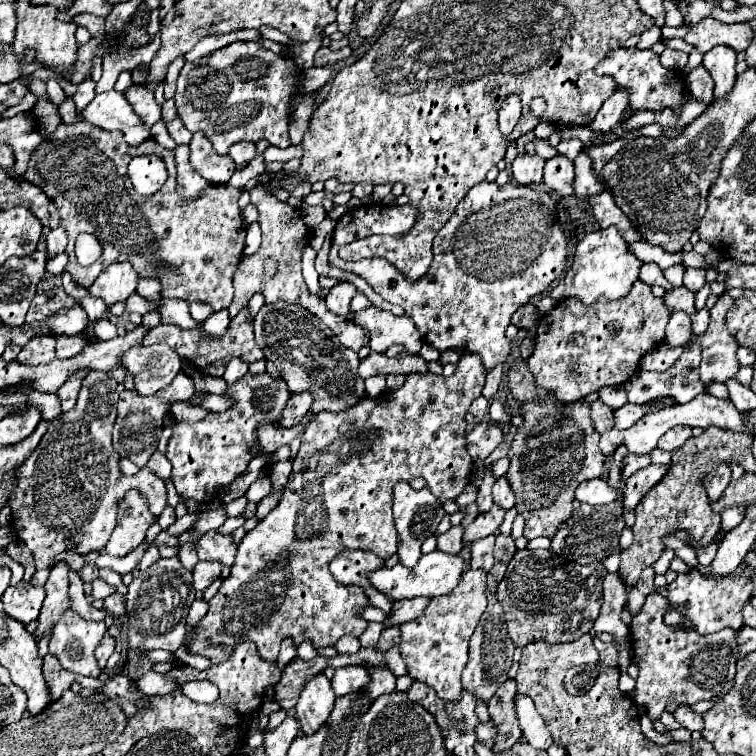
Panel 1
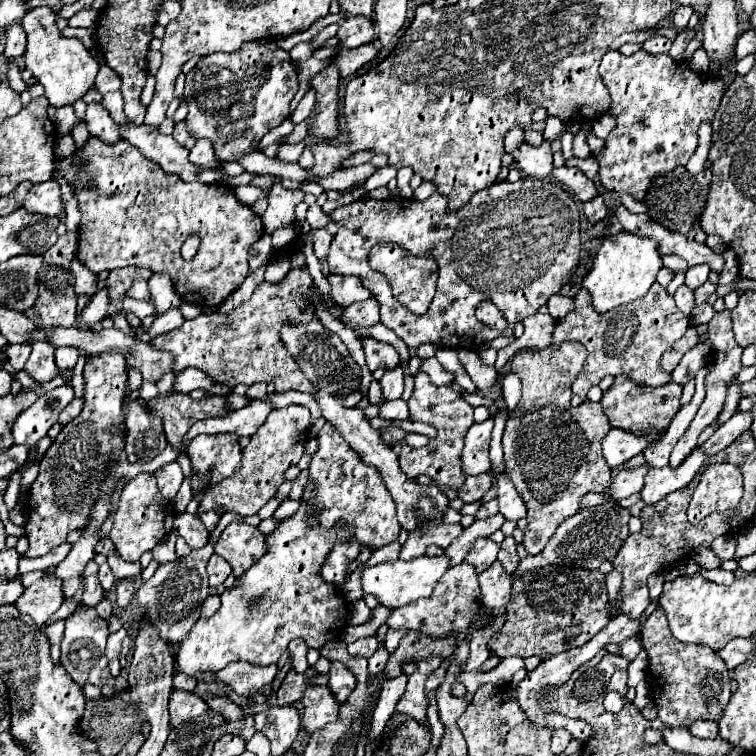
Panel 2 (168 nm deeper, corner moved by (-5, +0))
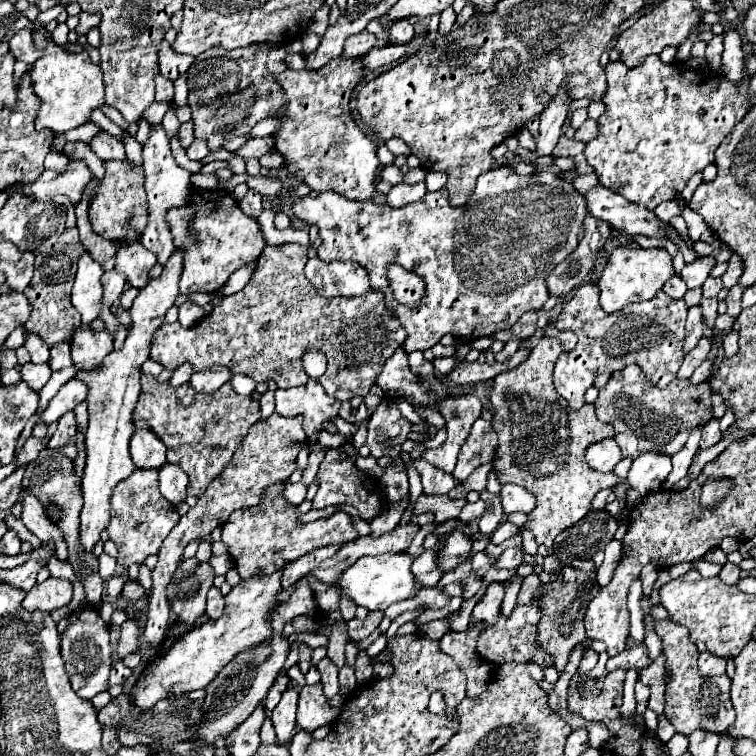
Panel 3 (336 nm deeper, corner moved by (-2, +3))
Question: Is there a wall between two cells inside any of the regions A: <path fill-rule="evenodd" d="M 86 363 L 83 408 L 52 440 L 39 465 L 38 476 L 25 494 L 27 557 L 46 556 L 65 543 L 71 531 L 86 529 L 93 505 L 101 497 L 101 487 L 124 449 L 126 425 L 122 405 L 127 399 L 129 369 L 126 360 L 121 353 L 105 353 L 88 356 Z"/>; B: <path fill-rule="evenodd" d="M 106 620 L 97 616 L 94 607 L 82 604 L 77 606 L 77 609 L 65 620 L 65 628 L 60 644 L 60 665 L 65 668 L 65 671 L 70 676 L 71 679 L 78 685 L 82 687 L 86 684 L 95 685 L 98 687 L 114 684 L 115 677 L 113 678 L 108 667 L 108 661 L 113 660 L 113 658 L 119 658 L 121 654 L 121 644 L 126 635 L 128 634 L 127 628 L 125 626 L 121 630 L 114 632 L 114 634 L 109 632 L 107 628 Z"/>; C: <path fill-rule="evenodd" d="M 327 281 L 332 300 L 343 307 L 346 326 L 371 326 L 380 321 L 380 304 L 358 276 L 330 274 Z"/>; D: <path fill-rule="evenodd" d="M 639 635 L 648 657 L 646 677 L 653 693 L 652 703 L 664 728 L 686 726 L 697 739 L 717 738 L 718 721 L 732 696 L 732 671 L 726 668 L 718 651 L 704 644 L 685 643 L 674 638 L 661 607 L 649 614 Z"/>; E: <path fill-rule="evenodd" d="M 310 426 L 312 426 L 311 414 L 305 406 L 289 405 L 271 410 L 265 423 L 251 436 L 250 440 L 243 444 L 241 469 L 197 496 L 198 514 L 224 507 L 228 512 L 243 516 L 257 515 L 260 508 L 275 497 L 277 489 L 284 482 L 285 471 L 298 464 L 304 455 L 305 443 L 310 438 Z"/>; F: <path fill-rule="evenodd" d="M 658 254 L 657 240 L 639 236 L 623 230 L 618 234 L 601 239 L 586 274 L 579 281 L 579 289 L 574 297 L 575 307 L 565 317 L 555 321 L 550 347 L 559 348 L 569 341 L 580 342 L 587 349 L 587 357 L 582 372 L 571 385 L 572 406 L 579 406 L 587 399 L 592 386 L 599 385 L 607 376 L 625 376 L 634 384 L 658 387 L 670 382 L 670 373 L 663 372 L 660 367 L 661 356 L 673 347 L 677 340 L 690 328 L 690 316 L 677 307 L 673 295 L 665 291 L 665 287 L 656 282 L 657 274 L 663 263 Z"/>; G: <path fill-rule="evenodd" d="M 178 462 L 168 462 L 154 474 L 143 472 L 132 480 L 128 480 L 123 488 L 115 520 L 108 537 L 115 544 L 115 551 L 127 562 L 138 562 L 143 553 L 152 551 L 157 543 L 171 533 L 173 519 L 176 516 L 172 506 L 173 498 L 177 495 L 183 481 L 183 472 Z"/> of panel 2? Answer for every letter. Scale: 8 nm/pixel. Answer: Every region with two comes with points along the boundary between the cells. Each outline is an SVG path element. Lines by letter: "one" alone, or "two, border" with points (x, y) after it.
A: one
B: two, border (109, 632), (104, 647), (104, 655), (107, 661)
C: two, border (371, 297), (350, 303), (343, 309)
D: two, border (717, 721), (698, 718), (688, 727)
E: one
F: two, border (655, 280), (643, 297), (616, 305), (602, 313), (592, 306), (589, 294), (580, 289)
G: two, border (154, 472), (158, 490), (170, 501)

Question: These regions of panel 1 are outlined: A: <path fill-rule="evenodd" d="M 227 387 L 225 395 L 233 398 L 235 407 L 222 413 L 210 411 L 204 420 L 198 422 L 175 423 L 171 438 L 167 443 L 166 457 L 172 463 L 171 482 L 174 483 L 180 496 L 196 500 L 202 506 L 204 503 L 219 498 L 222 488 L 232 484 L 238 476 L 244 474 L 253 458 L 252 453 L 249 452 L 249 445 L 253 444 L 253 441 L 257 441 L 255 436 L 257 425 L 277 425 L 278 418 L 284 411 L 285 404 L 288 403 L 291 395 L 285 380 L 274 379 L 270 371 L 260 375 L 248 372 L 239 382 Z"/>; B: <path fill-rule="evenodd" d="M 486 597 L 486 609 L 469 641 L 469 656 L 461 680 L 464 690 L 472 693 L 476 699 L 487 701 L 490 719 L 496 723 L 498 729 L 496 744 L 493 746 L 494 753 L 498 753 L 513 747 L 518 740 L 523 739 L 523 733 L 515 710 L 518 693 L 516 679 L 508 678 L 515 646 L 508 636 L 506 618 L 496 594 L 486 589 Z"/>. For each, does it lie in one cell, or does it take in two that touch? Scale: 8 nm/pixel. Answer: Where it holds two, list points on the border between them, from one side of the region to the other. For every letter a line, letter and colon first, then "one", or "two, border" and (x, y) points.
A: one
B: two, border (508, 679), (493, 693), (489, 701)

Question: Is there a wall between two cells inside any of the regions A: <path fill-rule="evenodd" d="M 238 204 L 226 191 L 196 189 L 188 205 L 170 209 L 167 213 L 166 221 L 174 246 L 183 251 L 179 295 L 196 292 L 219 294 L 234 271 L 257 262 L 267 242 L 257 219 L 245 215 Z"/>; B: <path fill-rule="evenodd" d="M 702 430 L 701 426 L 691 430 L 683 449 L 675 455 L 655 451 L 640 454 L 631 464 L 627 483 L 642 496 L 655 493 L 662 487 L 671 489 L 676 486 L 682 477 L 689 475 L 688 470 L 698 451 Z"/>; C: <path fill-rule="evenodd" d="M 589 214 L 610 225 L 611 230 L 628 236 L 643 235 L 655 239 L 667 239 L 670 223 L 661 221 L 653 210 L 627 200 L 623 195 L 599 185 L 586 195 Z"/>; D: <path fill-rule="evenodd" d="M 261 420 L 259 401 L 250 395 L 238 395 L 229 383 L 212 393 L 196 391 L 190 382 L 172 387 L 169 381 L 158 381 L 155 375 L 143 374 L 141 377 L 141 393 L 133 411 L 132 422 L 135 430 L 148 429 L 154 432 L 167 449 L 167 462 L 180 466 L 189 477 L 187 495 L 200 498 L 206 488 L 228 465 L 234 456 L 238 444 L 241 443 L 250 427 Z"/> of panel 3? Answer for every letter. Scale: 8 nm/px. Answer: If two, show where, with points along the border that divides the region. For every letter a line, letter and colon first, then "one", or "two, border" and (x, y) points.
A: one
B: two, border (671, 456), (672, 467), (664, 479), (664, 486)
C: one
D: one

